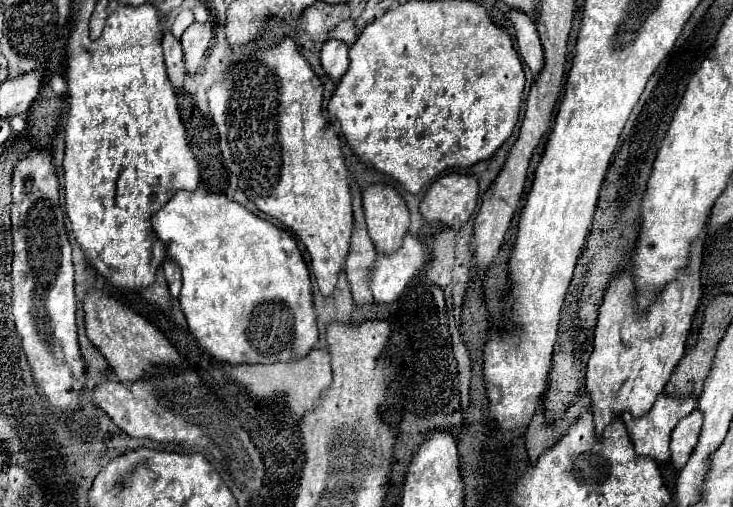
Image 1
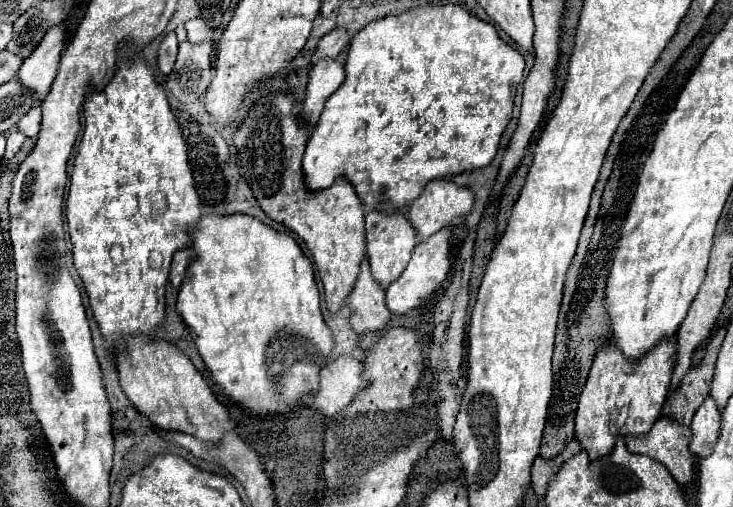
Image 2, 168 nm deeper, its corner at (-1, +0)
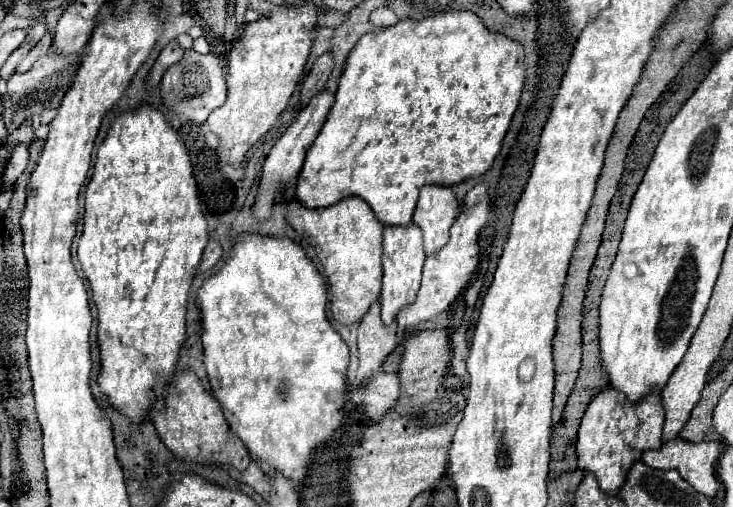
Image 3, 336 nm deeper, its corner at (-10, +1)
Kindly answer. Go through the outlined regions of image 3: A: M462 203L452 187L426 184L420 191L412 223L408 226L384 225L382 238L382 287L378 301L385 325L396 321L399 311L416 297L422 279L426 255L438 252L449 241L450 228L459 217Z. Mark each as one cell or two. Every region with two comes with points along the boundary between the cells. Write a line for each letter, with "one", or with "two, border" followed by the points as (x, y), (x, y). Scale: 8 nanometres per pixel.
A: two, border (412, 223), (422, 232), (423, 248), (426, 254)

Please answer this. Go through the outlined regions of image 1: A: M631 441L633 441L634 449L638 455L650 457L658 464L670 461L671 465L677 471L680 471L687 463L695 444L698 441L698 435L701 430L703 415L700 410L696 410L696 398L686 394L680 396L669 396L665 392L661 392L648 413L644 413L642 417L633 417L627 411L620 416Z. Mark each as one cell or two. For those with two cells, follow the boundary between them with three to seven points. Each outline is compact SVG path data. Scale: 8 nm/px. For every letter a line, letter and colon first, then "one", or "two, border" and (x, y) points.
A: two, border (695, 410), (693, 409), (672, 429), (669, 439), (669, 460)

